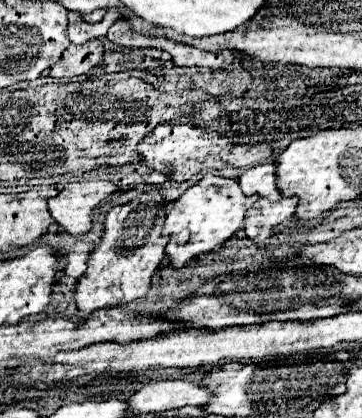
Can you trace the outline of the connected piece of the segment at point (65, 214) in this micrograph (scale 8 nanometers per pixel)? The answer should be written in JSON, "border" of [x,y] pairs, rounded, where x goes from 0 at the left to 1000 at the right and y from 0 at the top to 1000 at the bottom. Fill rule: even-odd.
{"border":[[[282,428],[182,438],[155,471],[133,476],[133,500],[177,553],[227,562],[254,543],[254,505],[282,490],[309,457],[320,457],[320,443]]]}

